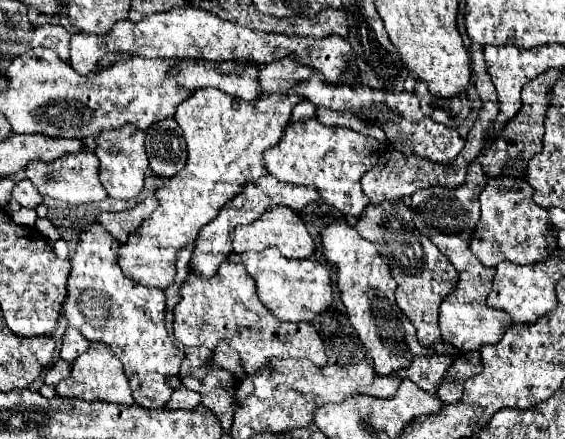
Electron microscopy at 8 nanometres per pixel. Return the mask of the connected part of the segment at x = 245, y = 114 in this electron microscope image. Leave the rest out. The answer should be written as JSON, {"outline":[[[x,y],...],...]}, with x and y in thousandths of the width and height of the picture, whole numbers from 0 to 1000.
{"outline":[[[499,134],[464,153],[460,189],[471,226],[457,226],[457,235],[428,235],[428,226],[368,198],[343,207],[315,239],[308,271],[322,289],[336,358],[322,385],[322,408],[308,399],[273,435],[280,476],[269,494],[258,499],[244,526],[230,531],[227,554],[212,558],[209,604],[227,636],[287,663],[308,645],[315,572],[347,549],[350,526],[393,481],[400,453],[418,444],[428,417],[474,399],[467,344],[499,312],[513,253],[520,235],[527,235],[527,216],[513,216],[513,198],[527,189],[527,180],[542,180],[542,171],[552,171],[545,153],[520,144],[520,134]]]}

